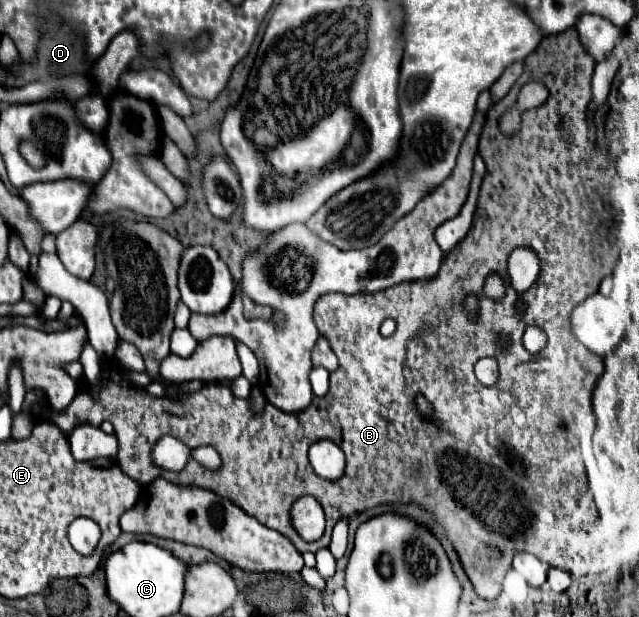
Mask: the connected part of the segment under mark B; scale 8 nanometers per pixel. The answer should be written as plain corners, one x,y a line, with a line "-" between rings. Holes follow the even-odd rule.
574,27
556,35
546,35
540,47
524,59
524,73
512,91
502,101
494,103
486,115
486,125
480,137
480,155
486,163
486,177
482,181
478,207
474,213
476,219
472,221
468,235
444,257
436,277
428,281
398,283
374,295
330,293
320,297
314,307
314,321
320,335
330,341
340,367
330,373
330,393
326,397
314,397
308,409
300,413
284,413
266,403
264,411
254,415
250,411
248,399
238,399
226,385
216,383
206,383
200,391
184,393
176,399
152,397
144,387
134,385
126,375
122,375
122,367
114,357
106,357
102,359
98,399
92,397
92,389
88,385
84,393
78,389
74,401
60,413
52,413
46,399
40,399
30,413
34,413
38,419
54,423
66,437
76,425
86,421
96,427
102,421
110,421
114,425
116,437
120,433
120,469
124,475
136,479
138,485
146,487
152,483
152,479
164,477
174,485
208,489
242,507
262,525
276,529
290,541
298,537
290,525
290,505
302,495
316,497
326,513
326,533
320,541
312,543
302,539
292,541
300,553
316,553
318,549
328,547
330,533
342,517
350,517
352,513
362,513
378,505
414,503
426,507
436,517
448,541
454,545
462,567
480,599
494,601
500,595
504,575
512,565
512,557
522,551
532,553
542,563
564,569
576,577
600,573
604,569
604,541
608,535
600,527
600,515
588,491
588,477
578,449
580,443
576,421
584,417
590,417
590,421
594,419
590,399
598,377
604,373
604,361
576,341
570,323
572,309
584,301
584,297
590,297
598,291
600,281
612,273
614,261
618,257
612,249
608,231
610,225
606,221
606,217
612,217
608,197
612,175
612,129
602,127
596,133
596,121
598,127
610,125
614,121
614,103
606,101
592,117
588,117
594,65
594,57
580,45
-
528,81
540,81
546,85
550,97
542,107
530,109
522,115
522,129
518,135
504,137
498,129
498,119
516,103
520,89
-
522,243
528,243
528,247
532,247
540,259
540,275
536,283
522,295
516,295
516,291
506,285
506,295
500,301
486,299
482,289
486,277
490,273
498,273
502,279
506,279
508,255
-
468,295
476,295
479,299
477,321
470,320
464,313
462,303
-
516,303
524,303
524,311
518,311
-
388,317
396,321
396,331
390,337
382,337
378,329
-
528,325
536,325
548,335
546,349
536,355
530,355
522,345
522,335
-
502,341
506,341
506,347
498,347
-
482,357
498,359
500,379
492,387
484,387
474,375
474,363
-
416,393
422,393
434,405
440,423
424,421
414,405
-
164,435
180,439
190,449
212,445
220,453
224,465
214,473
200,467
194,459
188,459
180,473
158,469
150,465
150,451
-
322,439
334,441
346,455
346,475
336,483
320,479
308,461
308,447
-
442,443
444,451
430,451
430,447

